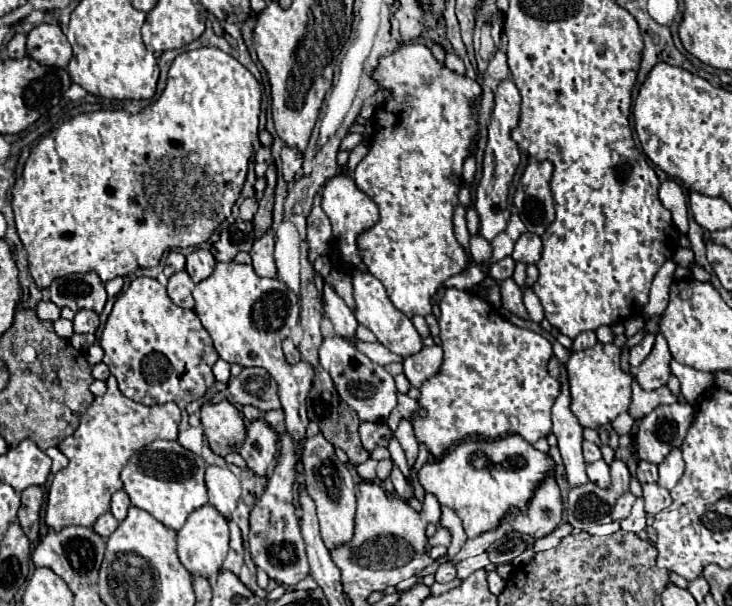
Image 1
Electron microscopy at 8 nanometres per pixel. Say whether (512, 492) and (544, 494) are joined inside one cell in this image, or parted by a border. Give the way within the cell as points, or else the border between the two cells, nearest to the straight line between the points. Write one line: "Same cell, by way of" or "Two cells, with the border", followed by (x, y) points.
Two cells, with the border (495, 528), (505, 517), (509, 508), (517, 507), (525, 511), (527, 502), (531, 499), (537, 484), (545, 476), (554, 475)

